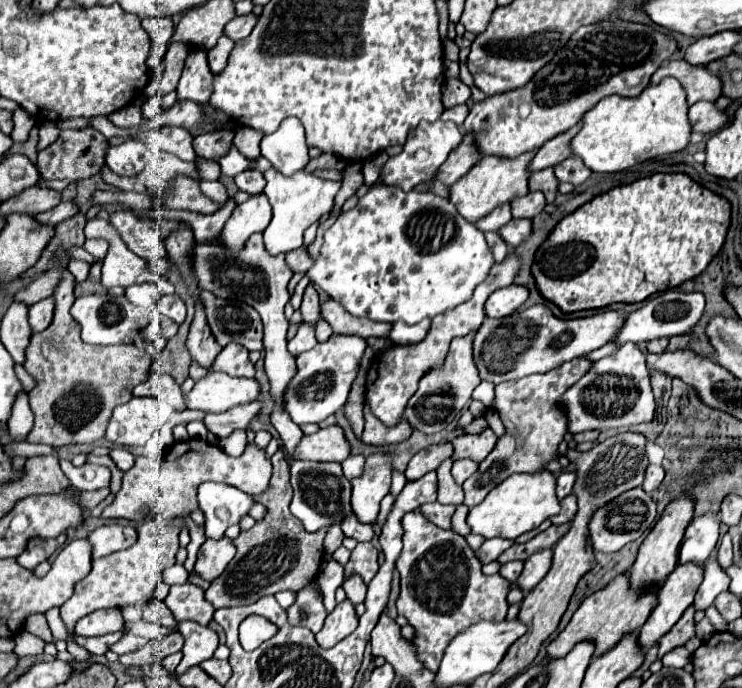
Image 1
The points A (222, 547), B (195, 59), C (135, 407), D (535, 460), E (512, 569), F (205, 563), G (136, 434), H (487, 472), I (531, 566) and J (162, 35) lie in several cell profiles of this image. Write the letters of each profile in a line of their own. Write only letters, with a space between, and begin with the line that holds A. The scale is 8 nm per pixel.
A F
B
C G
D H
E
I
J

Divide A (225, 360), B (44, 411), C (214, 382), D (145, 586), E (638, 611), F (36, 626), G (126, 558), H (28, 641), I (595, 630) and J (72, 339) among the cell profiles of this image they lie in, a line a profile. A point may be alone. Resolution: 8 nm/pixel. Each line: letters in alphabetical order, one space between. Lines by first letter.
A
B J
C
D G
E I
F
H

